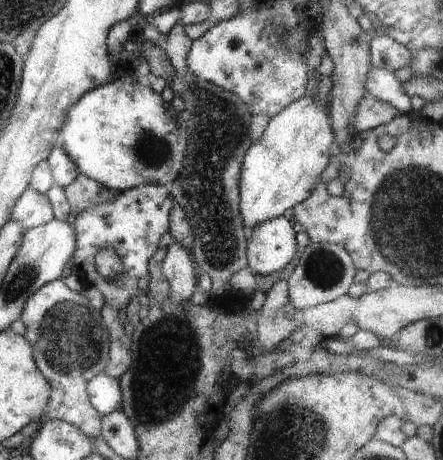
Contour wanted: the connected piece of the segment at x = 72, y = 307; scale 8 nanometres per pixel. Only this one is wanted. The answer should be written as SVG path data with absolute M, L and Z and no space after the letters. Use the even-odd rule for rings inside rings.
M60 277L43 285L26 300L20 318L26 326L24 336L33 347L36 365L51 387L44 417L48 420L64 420L83 431L90 439L98 438L101 435L102 415L91 404L86 387L93 377L105 374L109 358L110 335L101 310L96 310L81 291L70 289Z

